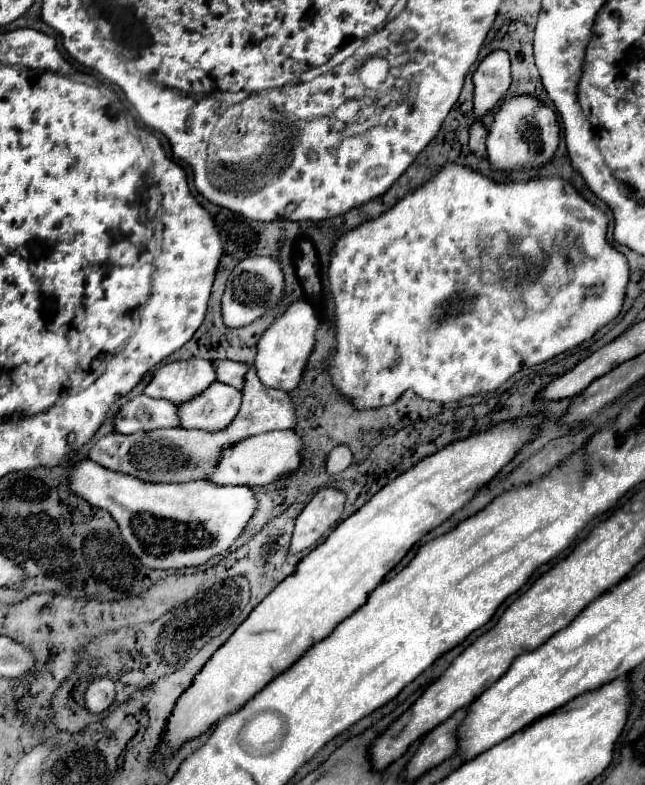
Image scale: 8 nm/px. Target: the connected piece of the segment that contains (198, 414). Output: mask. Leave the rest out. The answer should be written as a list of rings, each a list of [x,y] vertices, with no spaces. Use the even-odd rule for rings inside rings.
[[[214,382],[200,398],[194,398],[188,406],[180,406],[180,426],[206,432],[224,430],[236,418],[240,402],[240,390]]]

